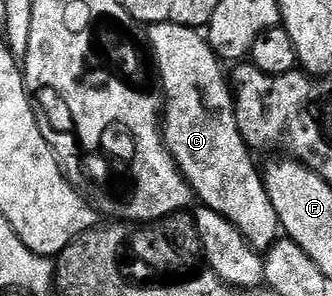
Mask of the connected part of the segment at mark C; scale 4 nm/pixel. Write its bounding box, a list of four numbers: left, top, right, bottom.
[148,22,280,252]

